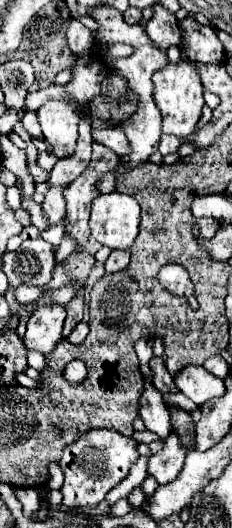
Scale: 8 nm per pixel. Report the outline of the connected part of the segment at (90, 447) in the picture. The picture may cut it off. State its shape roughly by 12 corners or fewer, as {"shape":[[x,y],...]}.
{"shape":[[90,430],[64,448],[62,506],[98,506],[138,460],[136,440]]}

